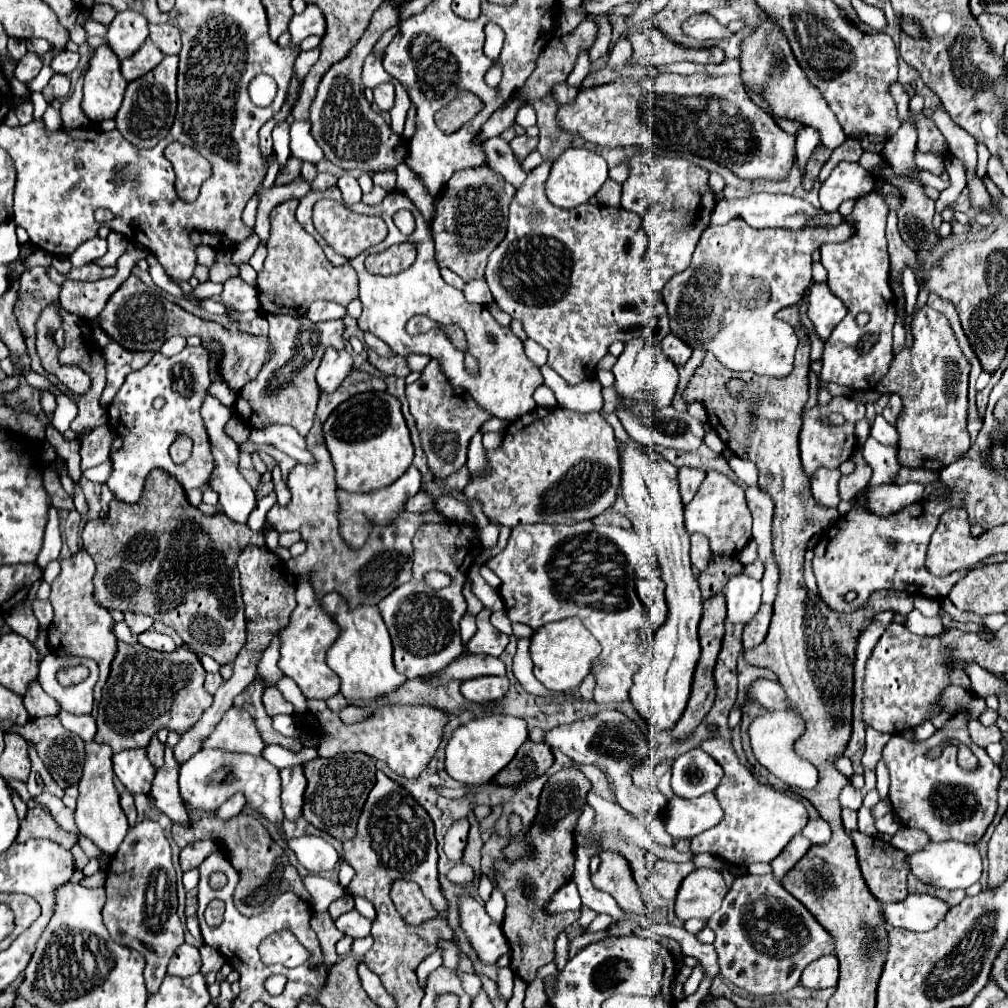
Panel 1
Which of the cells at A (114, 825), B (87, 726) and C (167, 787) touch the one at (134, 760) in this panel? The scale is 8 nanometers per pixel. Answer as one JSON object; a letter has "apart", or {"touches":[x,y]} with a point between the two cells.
{"A":{"touches":[112,764]},"B":"apart","C":{"touches":[151,782]}}

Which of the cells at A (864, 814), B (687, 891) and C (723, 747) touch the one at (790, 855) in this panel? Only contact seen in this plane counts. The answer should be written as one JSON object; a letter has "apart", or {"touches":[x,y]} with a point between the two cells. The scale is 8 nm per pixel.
{"A":"apart","B":"apart","C":{"touches":[784,847]}}

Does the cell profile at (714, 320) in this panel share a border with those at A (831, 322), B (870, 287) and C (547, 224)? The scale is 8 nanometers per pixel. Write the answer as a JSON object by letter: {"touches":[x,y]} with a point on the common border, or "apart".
{"A":{"touches":[808,290]},"B":{"touches":[846,239]},"C":{"touches":[666,310]}}

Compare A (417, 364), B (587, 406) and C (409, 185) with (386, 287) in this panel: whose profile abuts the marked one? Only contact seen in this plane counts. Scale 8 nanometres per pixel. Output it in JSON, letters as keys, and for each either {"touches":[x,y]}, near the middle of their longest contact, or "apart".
{"A":{"touches":[420,353]},"B":{"touches":[542,375]},"C":{"touches":[415,205]}}

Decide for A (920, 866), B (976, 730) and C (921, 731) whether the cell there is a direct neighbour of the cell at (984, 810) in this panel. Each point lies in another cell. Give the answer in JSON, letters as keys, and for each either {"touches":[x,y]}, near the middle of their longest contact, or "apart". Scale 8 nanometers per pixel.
{"A":{"touches":[953,840]},"B":{"touches":[971,738]},"C":{"touches":[926,739]}}

